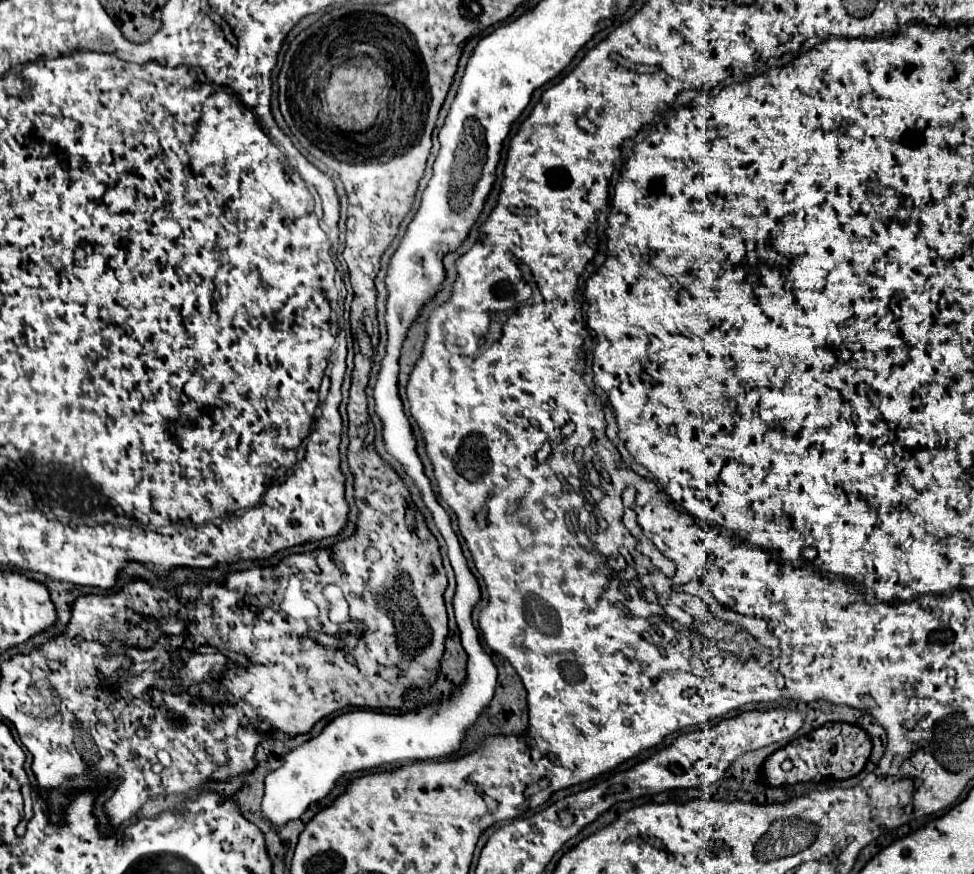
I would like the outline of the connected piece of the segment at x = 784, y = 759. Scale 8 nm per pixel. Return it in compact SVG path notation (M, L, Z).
M828 722L826 726L812 730L810 734L800 736L784 748L776 750L766 760L766 782L770 782L770 786L796 782L824 782L826 776L834 780L846 780L864 768L870 750L870 736L862 728L846 722Z

